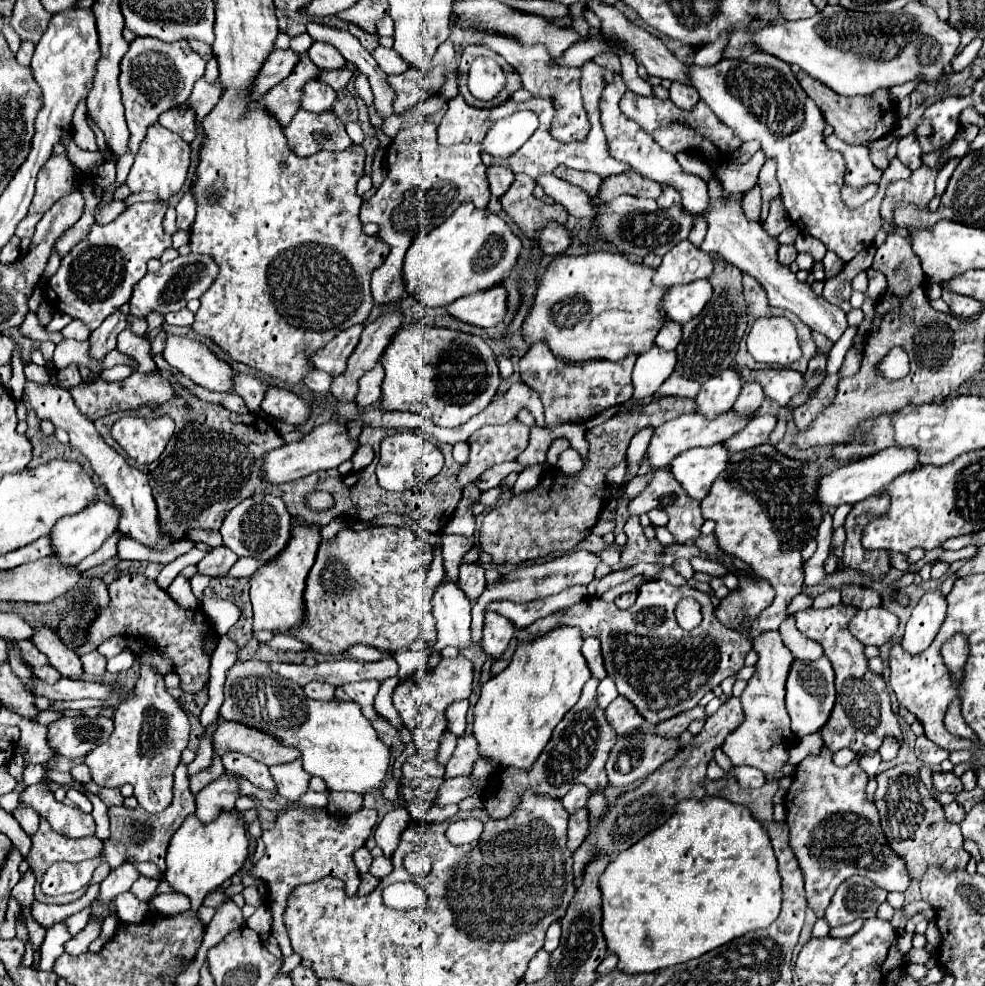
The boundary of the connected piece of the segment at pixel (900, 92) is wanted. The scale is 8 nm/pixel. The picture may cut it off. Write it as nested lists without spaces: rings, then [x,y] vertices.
[[[914,79],[912,83],[904,83],[904,85],[896,85],[896,87],[892,87],[890,89],[890,93],[892,93],[892,97],[894,99],[902,99],[902,97],[908,97],[914,89],[916,89],[916,85],[920,83],[922,79]]]

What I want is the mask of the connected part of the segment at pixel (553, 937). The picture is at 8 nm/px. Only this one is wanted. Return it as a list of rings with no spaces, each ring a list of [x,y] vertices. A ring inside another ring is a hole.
[[[552,923],[546,931],[546,943],[544,943],[544,949],[548,953],[552,953],[556,947],[558,947],[558,941],[560,941],[560,923]]]

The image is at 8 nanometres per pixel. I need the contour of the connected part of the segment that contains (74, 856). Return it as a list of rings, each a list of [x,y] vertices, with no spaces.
[[[40,819],[40,827],[36,831],[36,835],[32,835],[32,847],[30,847],[30,853],[24,857],[24,861],[30,865],[34,877],[36,877],[36,887],[34,887],[34,893],[36,893],[36,901],[40,903],[72,903],[76,899],[80,899],[84,893],[86,893],[86,887],[76,891],[76,893],[68,893],[68,895],[62,895],[62,897],[48,897],[42,893],[40,889],[40,881],[42,881],[42,875],[46,871],[46,867],[50,867],[52,863],[56,861],[70,861],[70,863],[76,863],[76,861],[84,861],[84,859],[92,859],[92,857],[100,857],[102,855],[102,841],[96,839],[96,837],[86,837],[86,839],[68,839],[56,831],[52,831],[52,827],[48,827],[48,823],[44,823],[44,819]]]

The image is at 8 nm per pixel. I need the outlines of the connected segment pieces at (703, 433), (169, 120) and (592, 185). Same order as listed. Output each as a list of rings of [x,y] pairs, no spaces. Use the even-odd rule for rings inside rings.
[[[726,411],[720,417],[716,417],[714,421],[708,421],[708,419],[704,419],[702,415],[696,415],[696,413],[680,415],[678,419],[666,421],[660,427],[654,429],[652,441],[650,441],[648,451],[646,451],[648,465],[650,465],[650,469],[660,469],[660,467],[666,467],[676,455],[680,455],[680,453],[684,453],[684,451],[688,451],[692,447],[710,447],[710,445],[722,443],[724,439],[728,439],[736,431],[740,431],[748,421],[750,421],[750,417],[742,417],[742,415],[734,413],[734,411]]]
[[[180,105],[178,109],[168,109],[160,115],[158,123],[178,135],[182,135],[184,141],[192,143],[196,139],[196,127],[194,127],[194,111],[188,105]]]
[[[558,167],[554,171],[554,175],[558,179],[564,179],[564,181],[584,189],[590,197],[598,197],[598,191],[602,187],[602,177],[598,177],[596,173],[584,173],[584,171],[574,171],[574,169],[568,169],[568,167]]]

